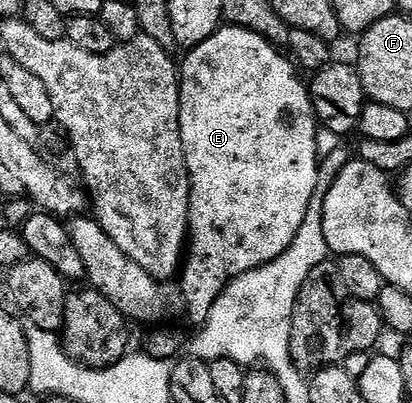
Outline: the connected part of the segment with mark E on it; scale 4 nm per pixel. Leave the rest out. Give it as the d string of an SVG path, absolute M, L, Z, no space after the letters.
M222 25L203 44L192 47L179 66L181 80L181 103L179 104L179 128L183 140L185 163L189 173L189 233L187 235L187 257L179 270L179 285L185 297L188 317L193 317L197 324L204 323L209 309L215 300L225 291L225 285L243 272L251 272L279 256L295 240L295 232L303 225L303 216L317 191L317 171L319 159L316 154L316 132L319 127L317 115L313 113L313 99L309 97L308 85L303 81L298 67L282 51L255 32L242 26Z

